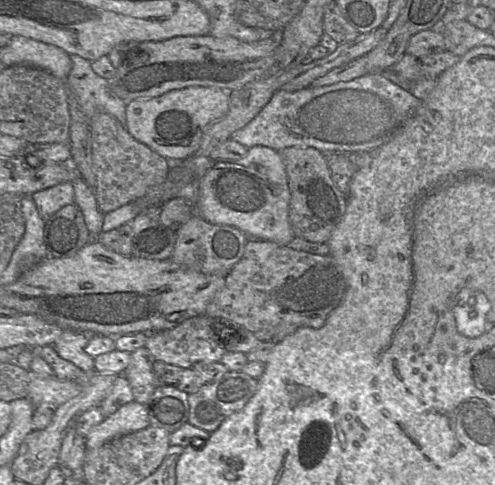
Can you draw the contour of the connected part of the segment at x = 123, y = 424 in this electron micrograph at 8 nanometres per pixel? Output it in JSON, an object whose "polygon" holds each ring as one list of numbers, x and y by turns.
{"polygon":[[136,401,129,402,89,431,84,438,86,450,96,449,114,438,142,430,149,425,146,406]]}

